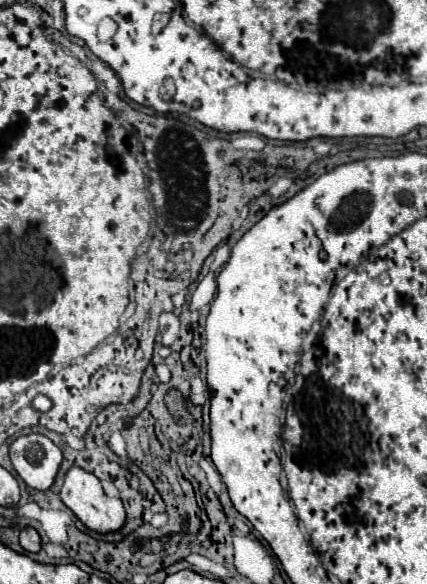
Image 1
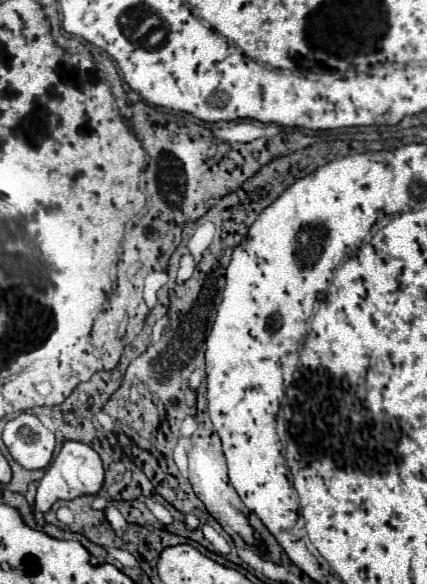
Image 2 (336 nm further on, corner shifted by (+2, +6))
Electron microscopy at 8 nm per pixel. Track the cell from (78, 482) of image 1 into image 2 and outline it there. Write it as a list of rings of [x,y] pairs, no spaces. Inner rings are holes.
[[[68,440],[68,442],[64,442],[62,450],[54,458],[54,462],[48,466],[44,478],[40,480],[34,508],[44,514],[58,500],[74,500],[74,498],[84,496],[84,494],[96,494],[102,488],[102,482],[104,482],[104,468],[102,468],[102,460],[100,460],[98,452],[94,452],[84,442]]]

